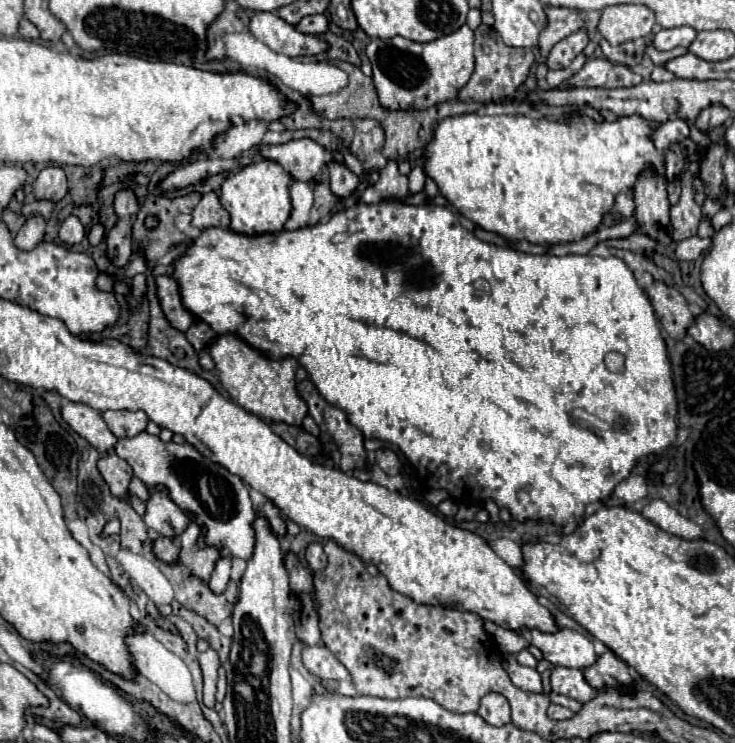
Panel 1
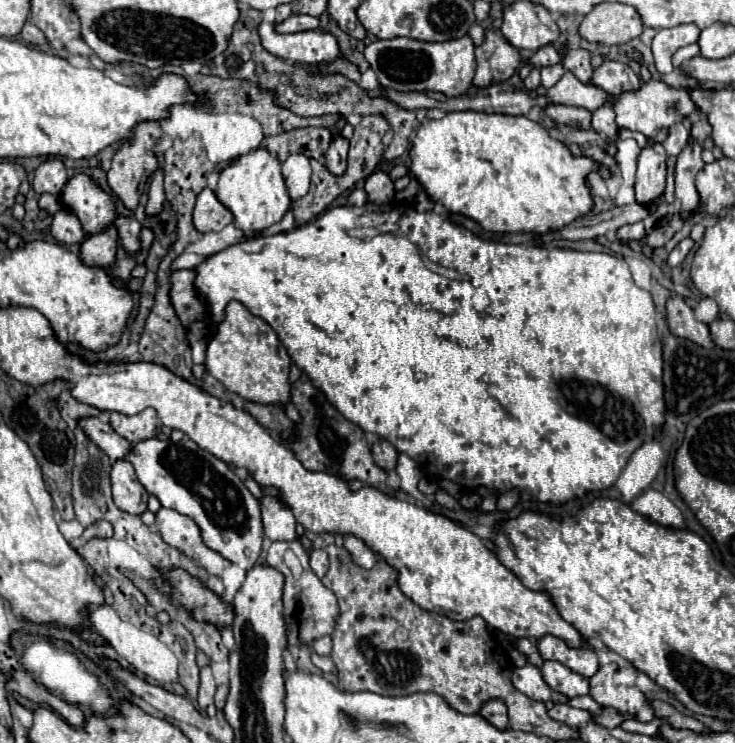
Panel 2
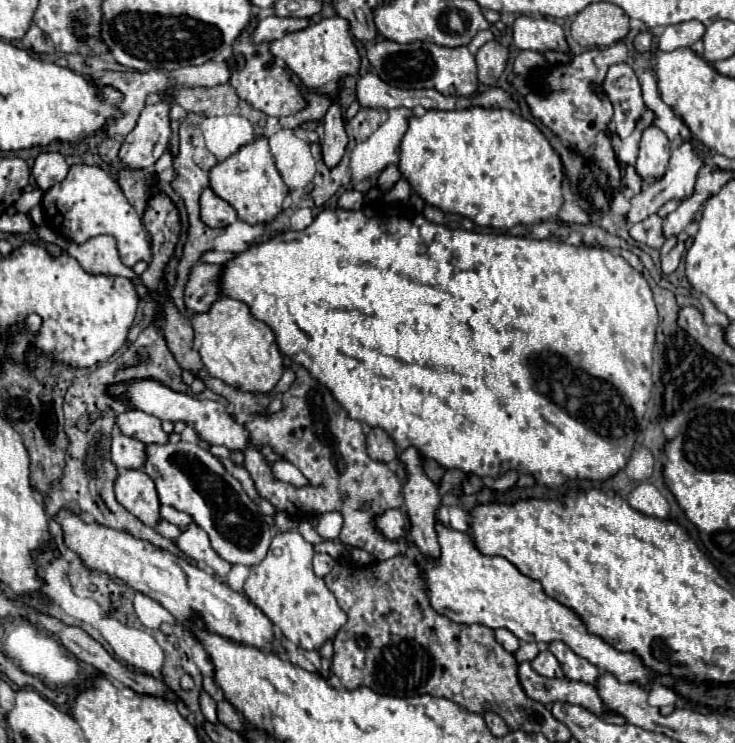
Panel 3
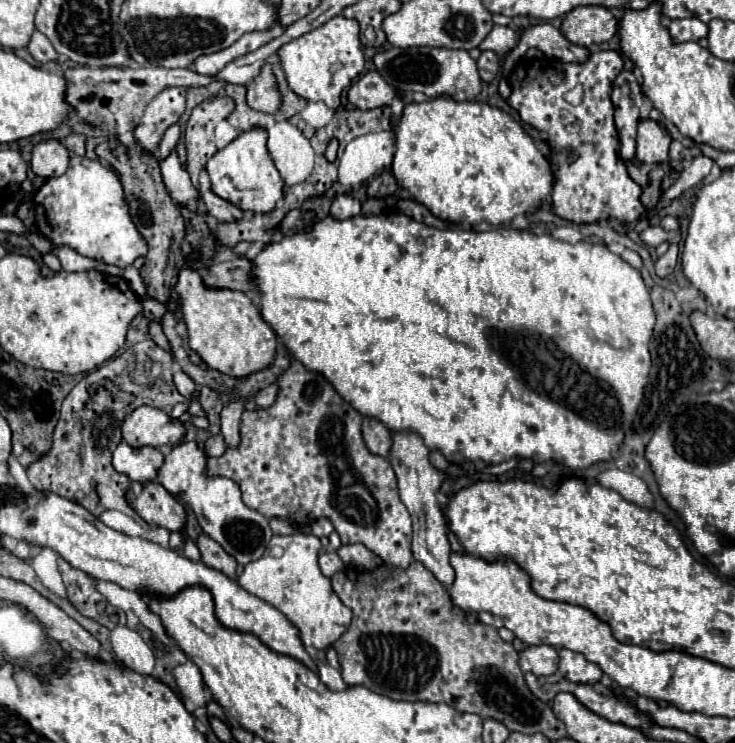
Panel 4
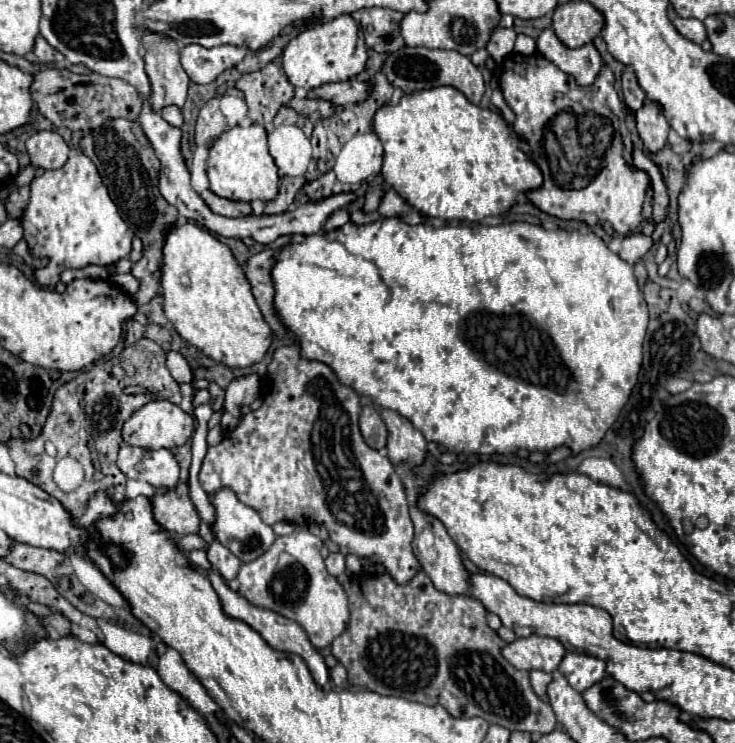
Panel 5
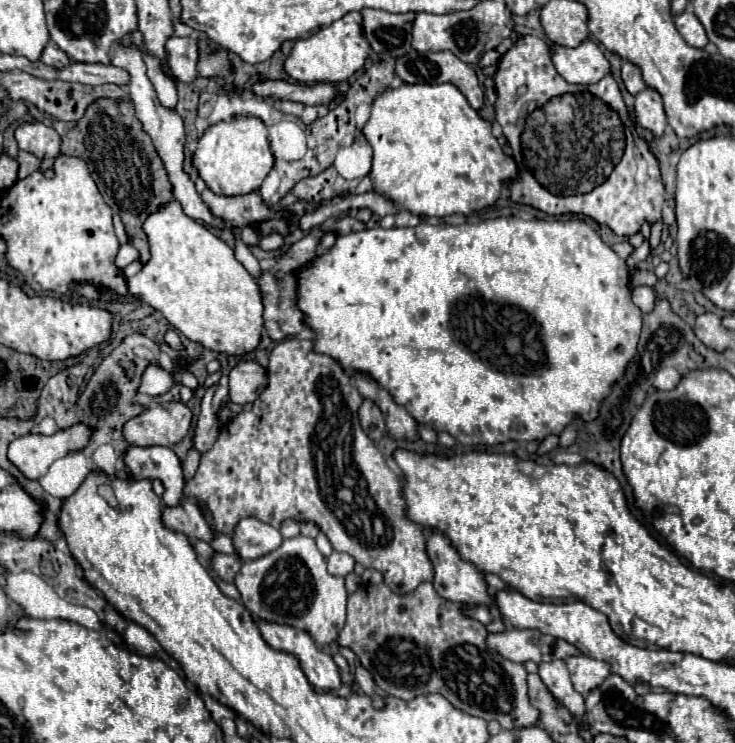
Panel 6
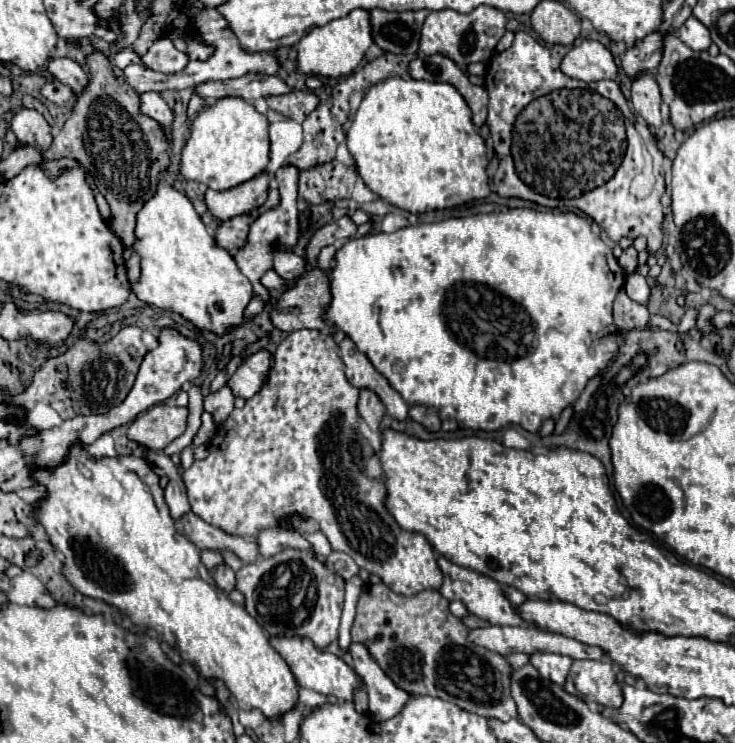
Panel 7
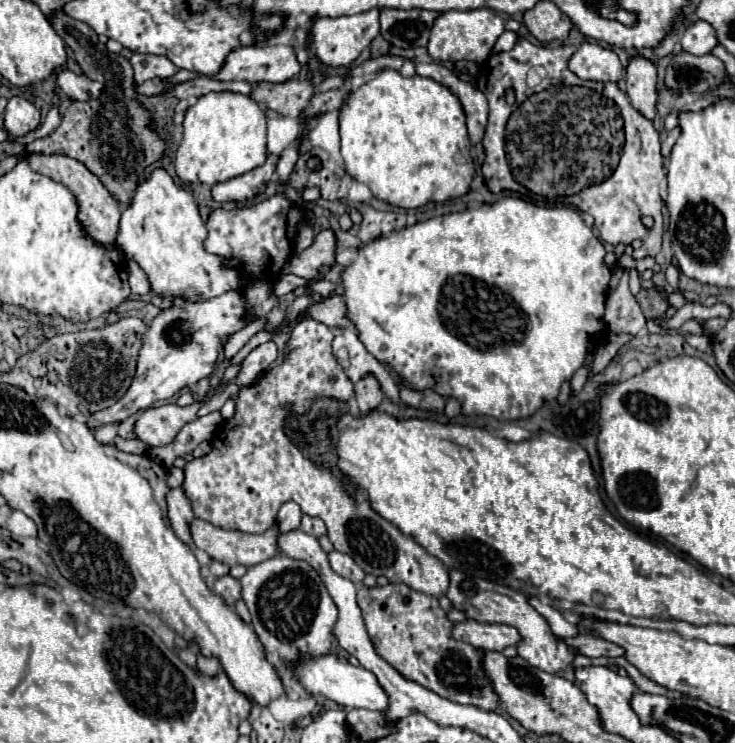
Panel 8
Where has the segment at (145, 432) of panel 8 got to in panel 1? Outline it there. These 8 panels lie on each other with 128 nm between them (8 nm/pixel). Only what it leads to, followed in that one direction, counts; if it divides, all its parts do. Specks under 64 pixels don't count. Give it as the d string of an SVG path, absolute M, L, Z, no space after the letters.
M106 410L102 412L102 418L106 426L112 430L116 438L126 438L126 436L136 436L144 432L148 424L148 416L142 410L130 412L130 410Z

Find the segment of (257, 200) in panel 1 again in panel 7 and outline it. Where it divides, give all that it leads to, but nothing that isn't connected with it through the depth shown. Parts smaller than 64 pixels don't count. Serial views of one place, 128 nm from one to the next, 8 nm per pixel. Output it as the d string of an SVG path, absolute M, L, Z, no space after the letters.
M222 98L212 106L206 106L196 120L192 120L192 134L182 150L180 172L188 180L204 182L212 190L230 190L238 184L244 184L258 174L262 174L270 160L270 140L268 140L268 120L258 114L252 104L242 98Z

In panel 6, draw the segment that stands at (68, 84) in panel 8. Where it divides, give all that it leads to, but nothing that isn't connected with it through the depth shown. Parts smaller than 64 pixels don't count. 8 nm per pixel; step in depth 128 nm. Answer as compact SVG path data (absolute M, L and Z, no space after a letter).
M48 44L40 56L40 60L44 64L50 64L50 66L56 66L56 68L62 68L62 66L68 66L70 64L70 58L60 50L60 48L54 48L52 44Z

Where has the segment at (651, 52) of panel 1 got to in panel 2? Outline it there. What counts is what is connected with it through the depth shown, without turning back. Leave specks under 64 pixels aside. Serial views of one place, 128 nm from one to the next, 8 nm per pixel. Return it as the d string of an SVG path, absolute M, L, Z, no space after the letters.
M690 44L690 46L684 46L684 48L680 48L676 54L674 54L674 66L676 68L680 68L680 66L684 66L684 62L688 62L692 56L696 56L700 52L700 48L696 46L696 44Z

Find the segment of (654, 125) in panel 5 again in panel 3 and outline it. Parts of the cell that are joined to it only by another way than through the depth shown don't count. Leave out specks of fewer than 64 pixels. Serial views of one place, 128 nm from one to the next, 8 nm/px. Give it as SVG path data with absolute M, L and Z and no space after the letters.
M650 126L642 132L640 140L640 154L636 160L636 172L642 180L658 180L664 176L664 170L668 168L668 158L670 158L670 142L666 134Z

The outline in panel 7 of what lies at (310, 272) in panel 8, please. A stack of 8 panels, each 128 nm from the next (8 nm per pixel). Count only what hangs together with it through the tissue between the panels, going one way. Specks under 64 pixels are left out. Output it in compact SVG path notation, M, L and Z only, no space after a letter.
M276 252L274 254L274 270L284 280L292 280L292 278L302 274L304 258L302 256L294 256L290 252Z

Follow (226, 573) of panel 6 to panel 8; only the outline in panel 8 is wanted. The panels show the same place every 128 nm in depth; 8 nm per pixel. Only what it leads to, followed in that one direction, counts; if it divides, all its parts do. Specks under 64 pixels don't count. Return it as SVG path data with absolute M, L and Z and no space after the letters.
M226 574L216 580L214 592L218 596L222 596L230 608L234 608L234 602L240 598L240 582L236 578L232 578L230 574Z

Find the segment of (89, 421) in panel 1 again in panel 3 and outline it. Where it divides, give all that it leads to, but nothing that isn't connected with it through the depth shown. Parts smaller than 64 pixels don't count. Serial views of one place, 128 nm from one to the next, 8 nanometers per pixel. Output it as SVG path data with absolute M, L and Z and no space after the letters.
M118 434L118 436L112 436L112 450L110 450L110 456L112 456L112 462L120 468L120 470L126 470L126 468L140 468L144 462L146 462L146 452L144 452L144 444L136 438L128 438L124 434Z

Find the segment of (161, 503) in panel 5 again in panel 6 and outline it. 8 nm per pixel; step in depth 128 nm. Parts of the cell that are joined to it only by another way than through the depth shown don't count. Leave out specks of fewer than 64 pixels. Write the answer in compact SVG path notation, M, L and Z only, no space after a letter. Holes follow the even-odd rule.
M192 448L190 452L188 452L188 456L186 456L186 460L182 463L182 470L184 474L185 482L190 480L194 474L196 474L196 470L198 470L198 460L200 460L201 453L196 450L196 448ZM186 496L178 502L178 506L164 506L162 508L162 522L166 528L186 534L188 538L198 538L204 542L212 540L212 530L200 512L198 504Z

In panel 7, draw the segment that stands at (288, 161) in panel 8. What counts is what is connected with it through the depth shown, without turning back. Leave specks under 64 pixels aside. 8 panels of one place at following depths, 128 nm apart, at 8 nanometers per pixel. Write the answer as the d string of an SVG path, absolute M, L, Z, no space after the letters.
M286 166L286 168L280 168L276 172L276 180L280 184L280 204L274 208L274 210L268 210L264 212L262 216L258 216L252 224L250 224L250 232L248 232L248 240L246 244L238 250L238 254L234 256L236 264L240 266L240 270L248 276L248 280L254 284L254 294L256 298L248 304L244 316L246 318L254 318L256 314L260 314L264 310L264 304L268 302L268 290L260 284L260 276L272 268L272 244L274 242L282 242L288 250L296 244L298 236L300 236L300 226L298 226L298 206L296 206L296 196L298 196L298 170L294 166Z

